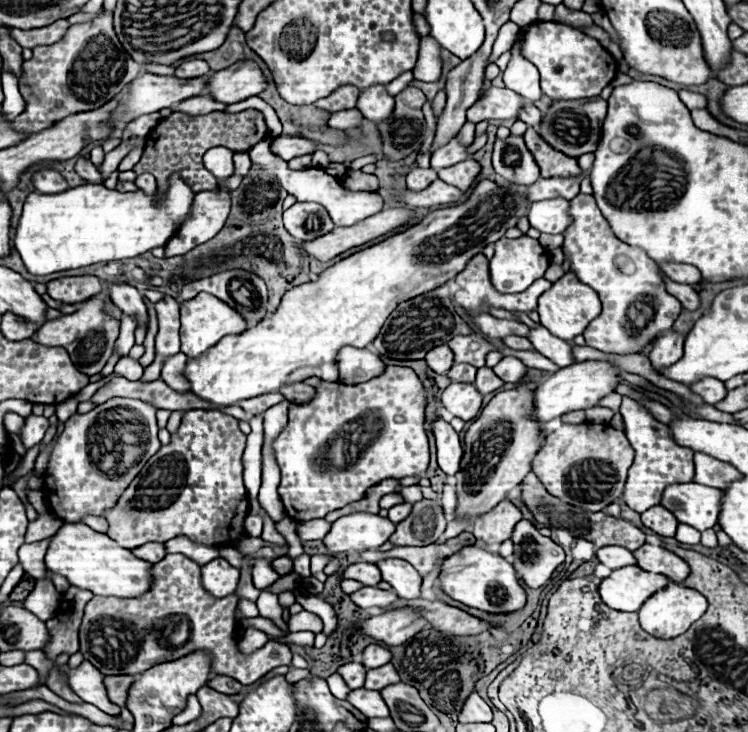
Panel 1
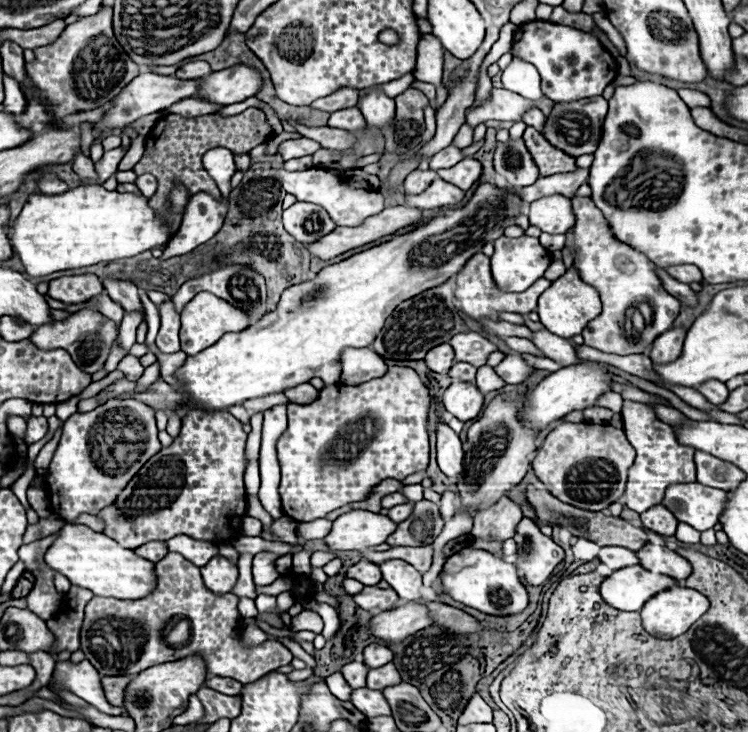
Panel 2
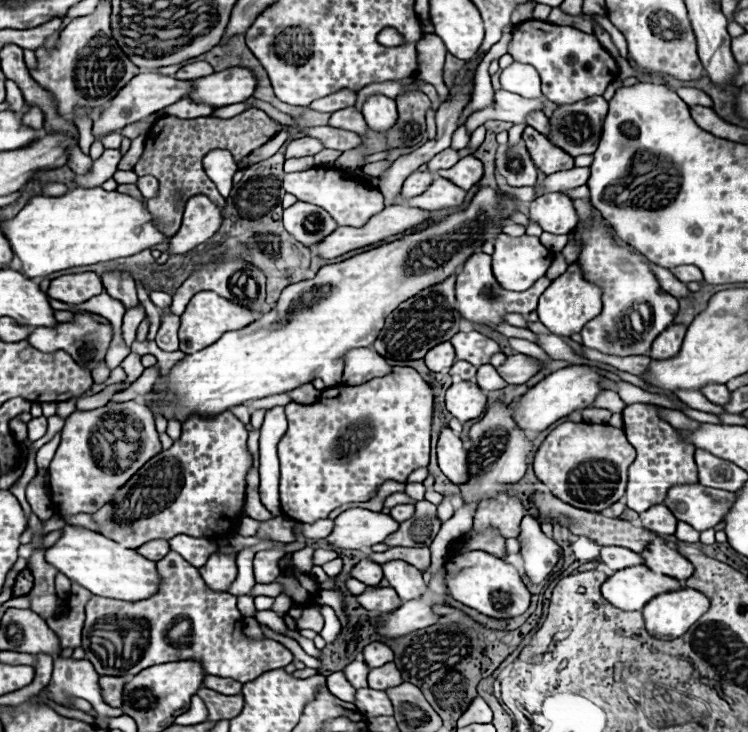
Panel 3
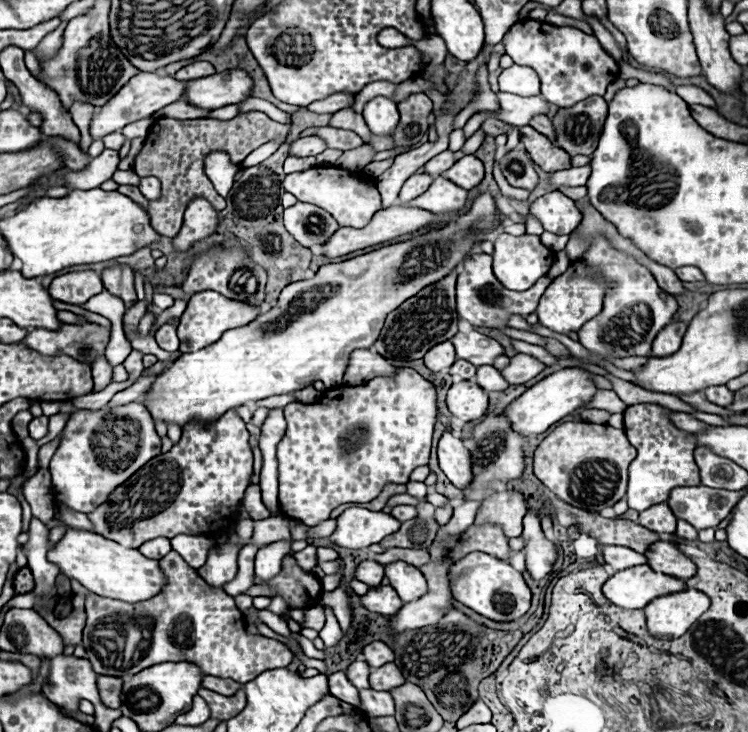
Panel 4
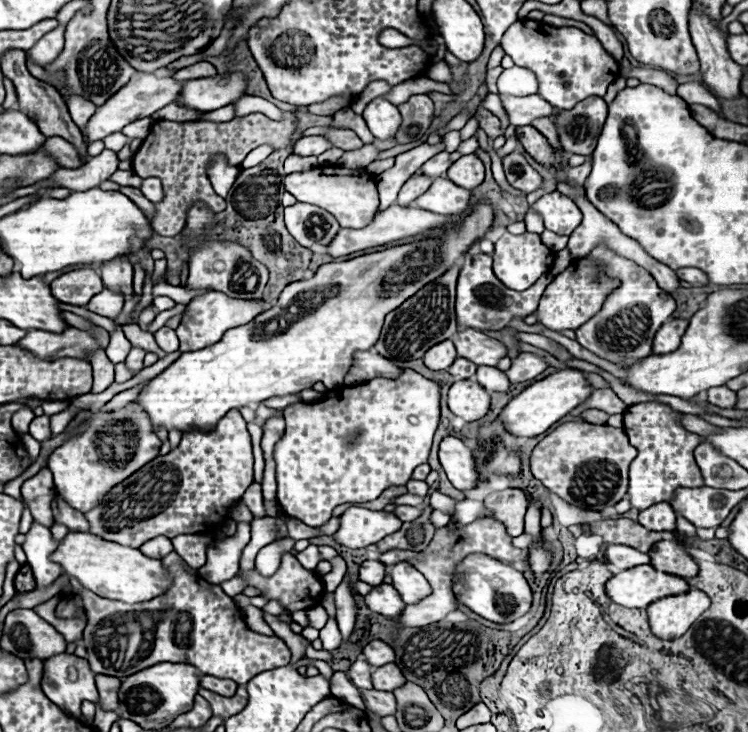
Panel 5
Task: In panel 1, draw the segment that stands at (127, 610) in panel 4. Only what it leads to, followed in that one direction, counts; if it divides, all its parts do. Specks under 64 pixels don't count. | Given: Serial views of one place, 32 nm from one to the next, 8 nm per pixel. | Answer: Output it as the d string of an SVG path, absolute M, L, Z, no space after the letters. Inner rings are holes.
M166 554L160 562L152 564L150 576L152 576L152 586L142 596L136 596L136 598L94 596L86 604L84 620L80 626L80 652L82 652L84 660L94 664L104 676L142 674L156 664L178 660L194 650L208 650L212 654L212 672L220 674L220 676L236 678L244 686L256 682L266 672L270 672L278 666L292 664L292 652L286 644L266 642L264 648L256 650L248 658L238 650L238 644L234 640L234 634L236 634L234 610L236 610L238 598L234 594L228 598L220 598L220 600L212 598L200 584L200 566L194 560L186 558L184 554Z

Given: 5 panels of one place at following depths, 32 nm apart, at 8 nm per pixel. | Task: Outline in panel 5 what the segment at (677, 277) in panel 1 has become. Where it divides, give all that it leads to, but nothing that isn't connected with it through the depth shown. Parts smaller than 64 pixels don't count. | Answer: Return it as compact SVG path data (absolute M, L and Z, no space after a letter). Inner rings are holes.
M680 268L676 274L678 274L680 280L690 282L690 284L696 284L696 286L706 286L708 284L706 274L702 270L696 270L696 268Z

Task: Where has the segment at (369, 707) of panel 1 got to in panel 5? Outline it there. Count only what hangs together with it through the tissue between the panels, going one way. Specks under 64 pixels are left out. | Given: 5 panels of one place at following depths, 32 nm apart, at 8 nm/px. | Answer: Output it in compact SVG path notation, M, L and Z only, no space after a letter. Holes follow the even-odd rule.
M364 690L362 700L366 710L376 716L392 716L396 712L396 698L392 692L378 692L378 690Z

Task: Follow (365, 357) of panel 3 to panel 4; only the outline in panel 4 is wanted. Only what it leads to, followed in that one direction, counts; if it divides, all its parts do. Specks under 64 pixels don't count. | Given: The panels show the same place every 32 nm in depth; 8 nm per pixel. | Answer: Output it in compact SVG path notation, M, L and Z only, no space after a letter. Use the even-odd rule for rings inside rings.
M354 350L348 358L344 384L346 386L364 384L376 376L392 376L394 370L396 368L380 354L376 354L372 350Z

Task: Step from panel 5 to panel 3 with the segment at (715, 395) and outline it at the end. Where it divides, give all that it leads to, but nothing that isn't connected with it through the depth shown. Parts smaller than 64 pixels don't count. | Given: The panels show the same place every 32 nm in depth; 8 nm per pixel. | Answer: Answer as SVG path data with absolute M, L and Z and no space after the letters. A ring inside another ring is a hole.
M706 384L700 388L700 392L712 402L712 404L724 404L730 400L730 390L726 388L726 384Z

